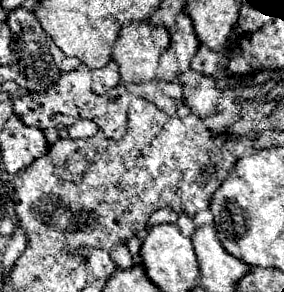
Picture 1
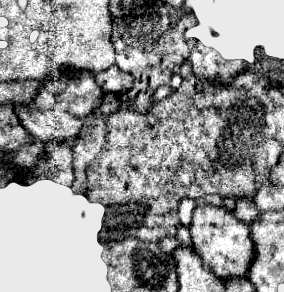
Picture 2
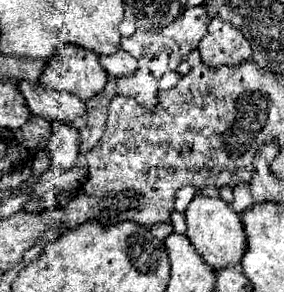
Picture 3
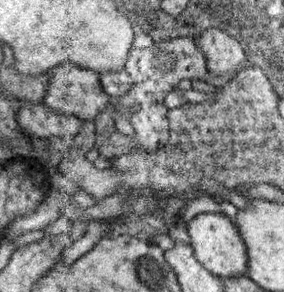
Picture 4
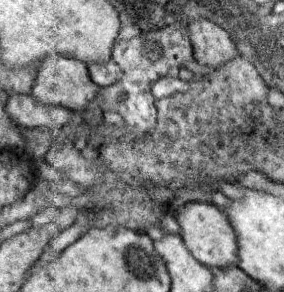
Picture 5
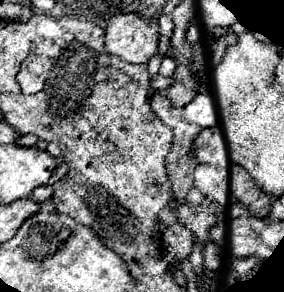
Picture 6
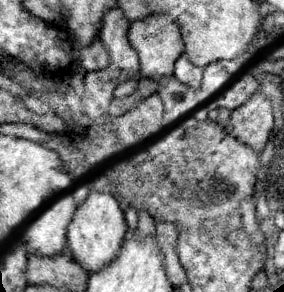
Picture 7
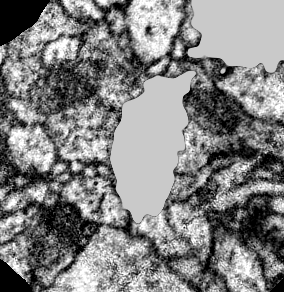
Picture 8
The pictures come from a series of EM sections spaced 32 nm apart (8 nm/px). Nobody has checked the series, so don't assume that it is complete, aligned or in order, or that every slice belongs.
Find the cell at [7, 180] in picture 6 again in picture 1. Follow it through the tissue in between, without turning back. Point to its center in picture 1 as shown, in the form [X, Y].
[167, 258]

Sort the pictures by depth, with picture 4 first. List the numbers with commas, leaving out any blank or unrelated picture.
4, 5, 7, 1, 3, 2, 8, 6

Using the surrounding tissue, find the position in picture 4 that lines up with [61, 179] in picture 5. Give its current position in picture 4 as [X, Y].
[73, 190]

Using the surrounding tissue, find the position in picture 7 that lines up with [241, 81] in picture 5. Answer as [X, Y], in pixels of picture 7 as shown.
[240, 165]

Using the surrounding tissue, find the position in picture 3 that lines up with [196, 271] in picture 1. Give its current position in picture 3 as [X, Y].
[203, 257]

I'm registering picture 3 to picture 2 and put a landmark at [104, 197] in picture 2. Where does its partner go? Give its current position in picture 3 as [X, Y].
[104, 182]

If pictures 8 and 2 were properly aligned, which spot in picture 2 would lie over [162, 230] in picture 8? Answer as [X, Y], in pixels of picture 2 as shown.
[68, 102]

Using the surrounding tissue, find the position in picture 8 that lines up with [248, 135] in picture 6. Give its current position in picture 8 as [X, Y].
[145, 282]

